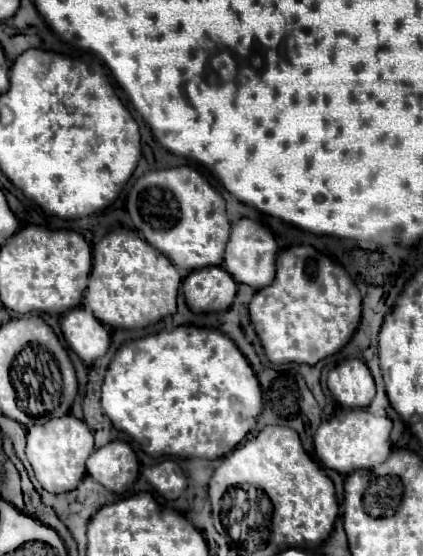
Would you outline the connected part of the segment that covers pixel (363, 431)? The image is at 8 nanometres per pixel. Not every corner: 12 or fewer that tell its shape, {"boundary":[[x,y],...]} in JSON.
{"boundary":[[369,410],[337,412],[319,424],[315,454],[351,474],[383,464],[391,420]]}

